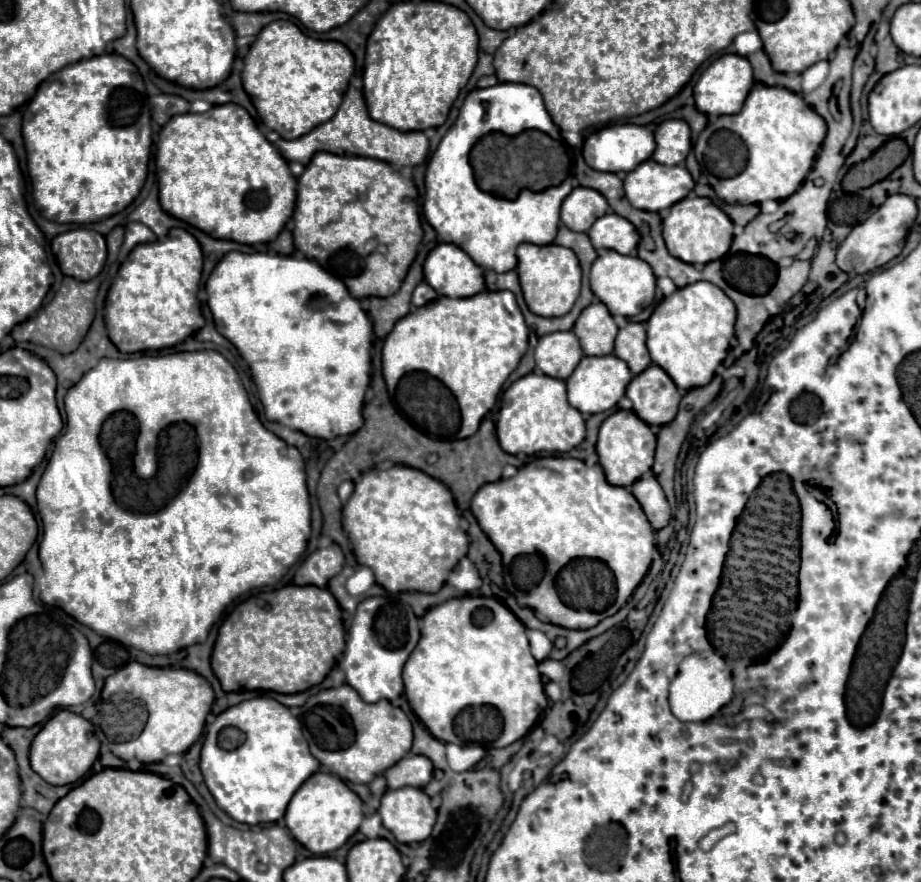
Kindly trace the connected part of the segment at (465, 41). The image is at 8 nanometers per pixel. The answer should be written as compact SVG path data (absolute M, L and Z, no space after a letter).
M440 1L396 3L368 37L364 99L370 117L398 131L438 127L478 61L478 35L468 15Z

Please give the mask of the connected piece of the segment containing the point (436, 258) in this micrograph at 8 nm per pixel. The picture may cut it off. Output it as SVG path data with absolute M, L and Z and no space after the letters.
M440 243L430 251L424 261L424 279L446 297L472 297L486 289L484 269L450 243Z

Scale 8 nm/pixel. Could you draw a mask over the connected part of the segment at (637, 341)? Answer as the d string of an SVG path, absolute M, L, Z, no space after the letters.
M628 323L618 331L614 355L622 357L622 361L628 363L630 371L634 375L642 373L650 365L650 355L646 349L646 327L644 323Z

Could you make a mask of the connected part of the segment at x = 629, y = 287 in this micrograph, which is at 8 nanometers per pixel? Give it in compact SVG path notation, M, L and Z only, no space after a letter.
M606 251L606 255L600 255L592 265L590 287L592 287L594 295L610 309L612 315L634 317L654 301L656 277L654 277L650 265L646 265L646 261L642 261L640 257Z

